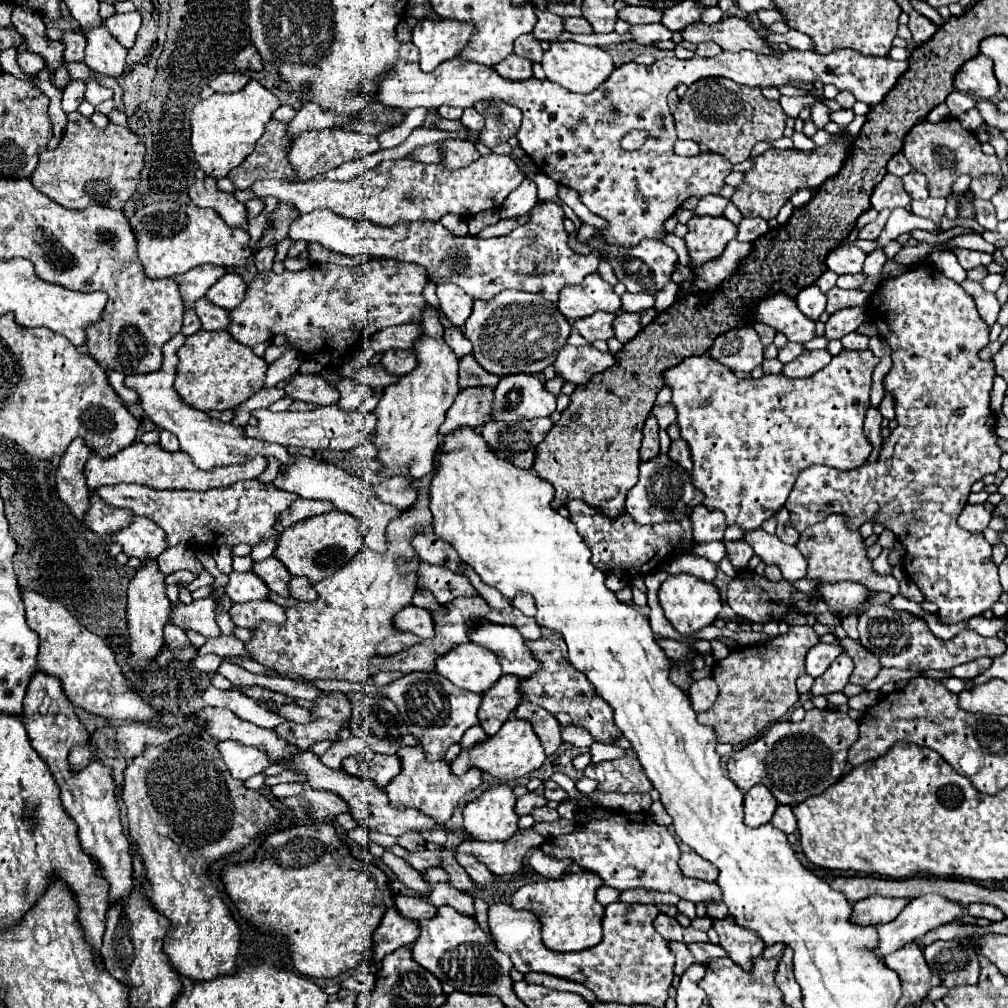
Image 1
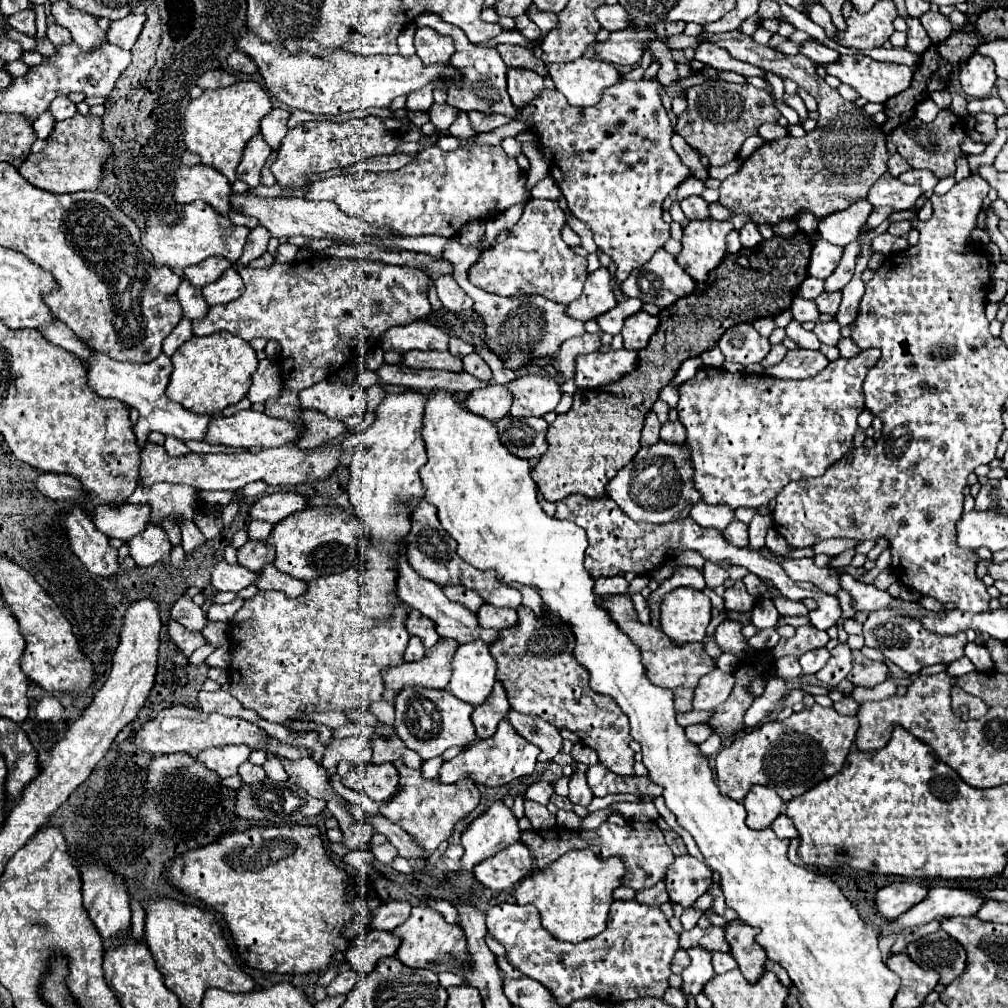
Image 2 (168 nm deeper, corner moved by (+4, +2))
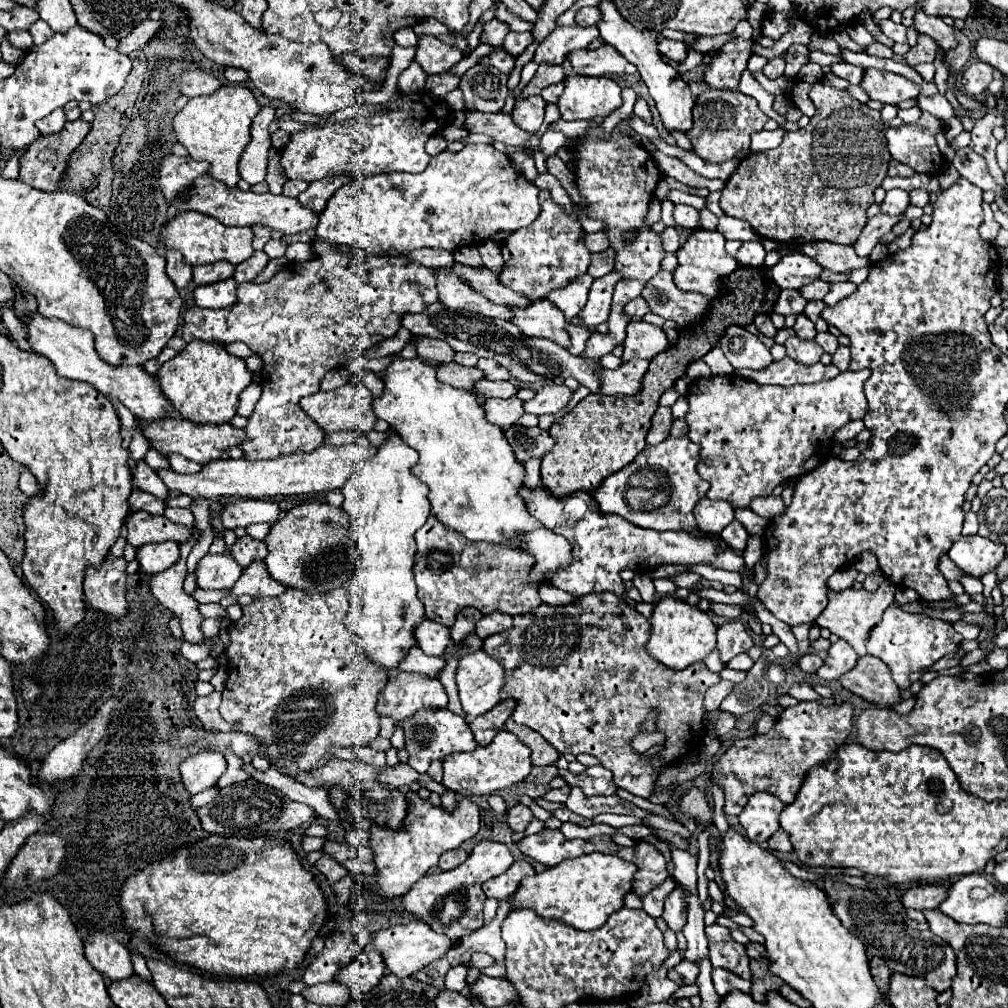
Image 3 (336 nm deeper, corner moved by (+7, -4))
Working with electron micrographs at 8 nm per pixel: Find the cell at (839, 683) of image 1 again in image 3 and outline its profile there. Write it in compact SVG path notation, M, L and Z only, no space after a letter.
M839 639L837 643L831 645L829 655L827 655L823 667L817 671L817 675L827 681L839 679L839 675L843 675L855 667L855 661L857 661L855 649L847 641Z

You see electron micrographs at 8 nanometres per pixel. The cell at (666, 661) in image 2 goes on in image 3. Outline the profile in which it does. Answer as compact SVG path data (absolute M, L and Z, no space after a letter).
M589 593L587 597L579 597L561 607L543 603L531 613L515 615L511 629L483 641L483 651L505 667L505 687L501 697L517 701L513 721L537 731L561 755L589 753L597 757L601 765L613 773L617 787L647 799L655 791L659 771L653 769L651 759L643 759L641 753L631 747L631 739L639 733L639 725L647 719L647 713L655 709L659 713L657 731L665 735L665 749L657 753L663 763L661 769L681 761L699 749L707 733L703 727L703 717L707 715L703 695L711 685L721 681L721 677L711 673L705 663L695 663L683 671L667 669L645 651L647 637L649 621L629 603L621 601L615 593Z

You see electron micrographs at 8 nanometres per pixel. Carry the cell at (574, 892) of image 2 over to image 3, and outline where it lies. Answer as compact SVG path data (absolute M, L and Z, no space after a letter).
M591 853L561 861L543 873L525 877L513 895L515 909L533 909L547 919L561 919L575 929L599 929L607 917L623 907L625 895L631 891L635 865L615 855Z

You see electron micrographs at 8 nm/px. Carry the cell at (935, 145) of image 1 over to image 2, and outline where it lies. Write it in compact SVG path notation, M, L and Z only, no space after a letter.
M948 109L940 111L932 123L922 123L920 119L914 117L914 119L902 123L900 127L896 127L888 139L890 139L890 143L894 143L896 151L908 161L908 165L912 169L928 169L938 179L954 175L956 173L956 159L968 157L968 153L964 153L960 149L962 141L966 139L966 121Z

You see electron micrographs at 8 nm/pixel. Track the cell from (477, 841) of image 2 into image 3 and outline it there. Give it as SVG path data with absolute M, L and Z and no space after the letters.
M481 841L475 845L469 859L457 869L419 879L411 891L403 895L403 909L427 923L435 933L445 933L453 943L459 943L463 937L483 927L483 901L487 899L481 889L483 881L505 873L511 863L513 857L505 843Z

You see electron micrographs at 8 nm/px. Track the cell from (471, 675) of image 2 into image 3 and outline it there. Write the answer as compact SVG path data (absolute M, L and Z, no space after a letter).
M483 649L459 659L455 681L467 719L491 711L501 701L505 669Z

